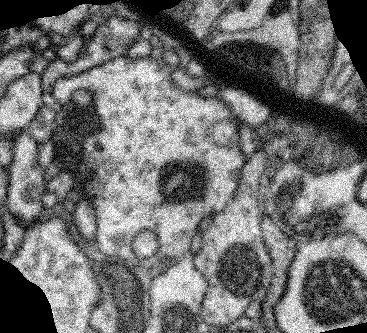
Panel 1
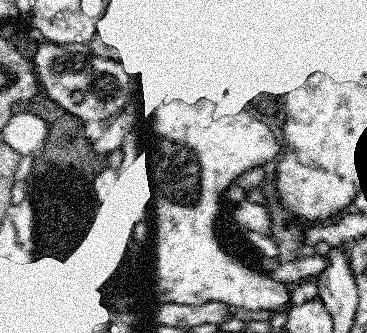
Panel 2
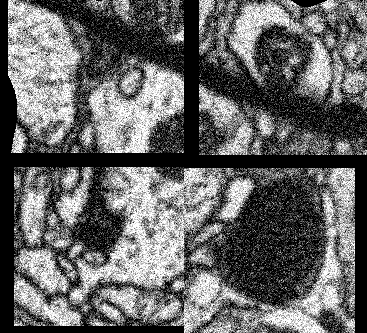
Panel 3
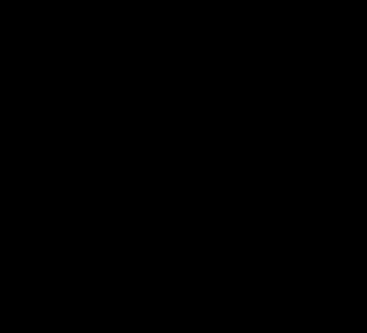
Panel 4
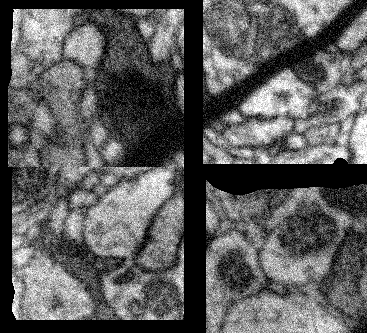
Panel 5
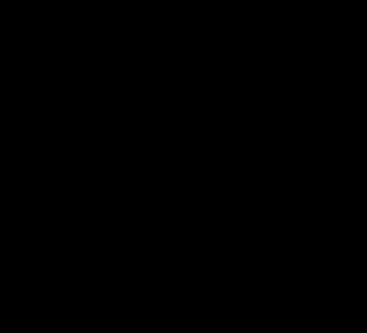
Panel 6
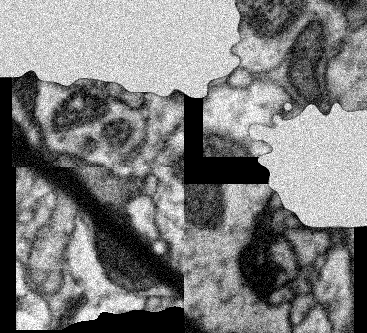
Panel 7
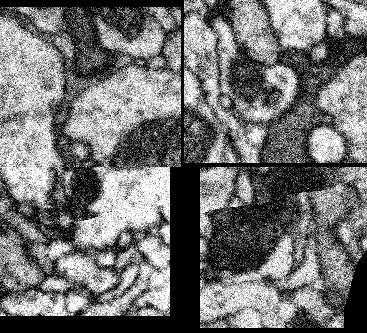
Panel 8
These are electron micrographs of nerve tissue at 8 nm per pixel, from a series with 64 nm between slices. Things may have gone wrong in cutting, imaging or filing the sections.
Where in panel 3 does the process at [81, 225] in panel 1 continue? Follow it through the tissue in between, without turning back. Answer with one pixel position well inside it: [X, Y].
[85, 135]

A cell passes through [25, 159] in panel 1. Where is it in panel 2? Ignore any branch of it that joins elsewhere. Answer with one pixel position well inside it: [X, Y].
[338, 288]

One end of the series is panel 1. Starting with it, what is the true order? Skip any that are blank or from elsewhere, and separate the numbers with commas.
1, 3, 7, 2, 5, 8

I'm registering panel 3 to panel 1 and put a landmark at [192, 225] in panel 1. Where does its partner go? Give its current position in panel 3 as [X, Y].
[178, 86]

